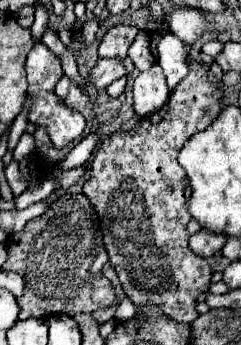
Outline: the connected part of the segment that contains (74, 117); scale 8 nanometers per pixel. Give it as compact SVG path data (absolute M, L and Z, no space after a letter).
M35 44L29 52L29 56L27 56L27 66L25 68L27 68L27 78L29 78L29 96L33 98L29 120L39 124L39 126L47 126L47 132L49 132L55 148L63 148L69 142L77 140L81 136L83 128L85 128L85 118L79 112L63 106L53 92L55 84L63 76L61 62L55 58L55 54L51 54L51 50L45 44Z

